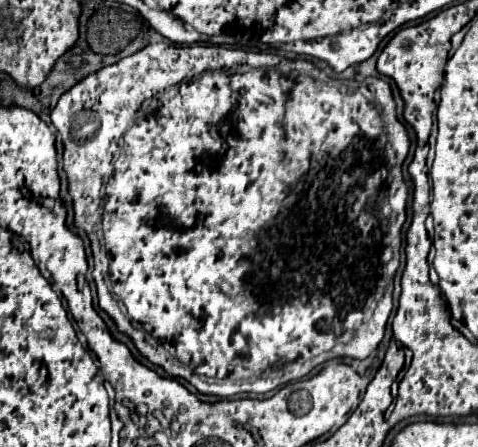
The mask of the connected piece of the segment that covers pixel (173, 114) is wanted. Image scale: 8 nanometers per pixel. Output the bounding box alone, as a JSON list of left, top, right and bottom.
[51,43,409,397]

